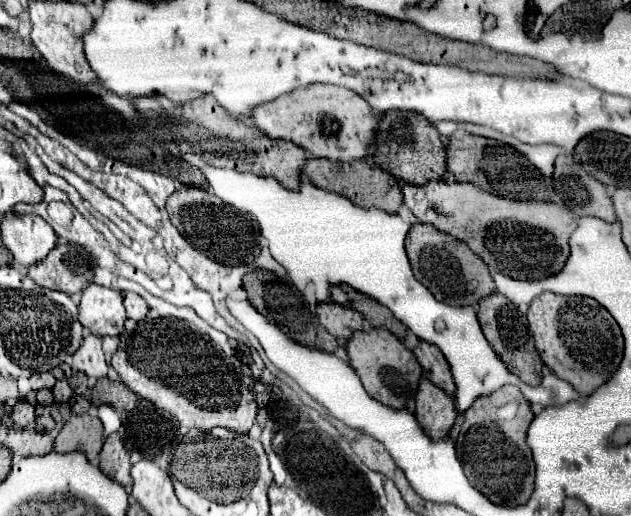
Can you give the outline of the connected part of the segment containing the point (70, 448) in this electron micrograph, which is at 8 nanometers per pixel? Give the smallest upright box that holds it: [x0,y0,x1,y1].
[55,414,103,460]

